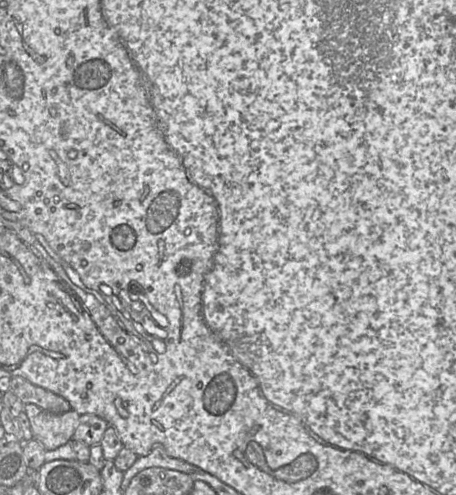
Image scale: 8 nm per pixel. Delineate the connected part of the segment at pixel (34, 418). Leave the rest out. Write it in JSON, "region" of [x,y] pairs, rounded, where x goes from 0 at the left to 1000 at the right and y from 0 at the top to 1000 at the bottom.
{"region":[[[53,816],[50,832],[64,846],[72,887],[88,893],[101,909],[123,907],[158,889],[175,842],[175,836],[160,826],[140,834],[118,836],[90,826],[77,816]]]}

